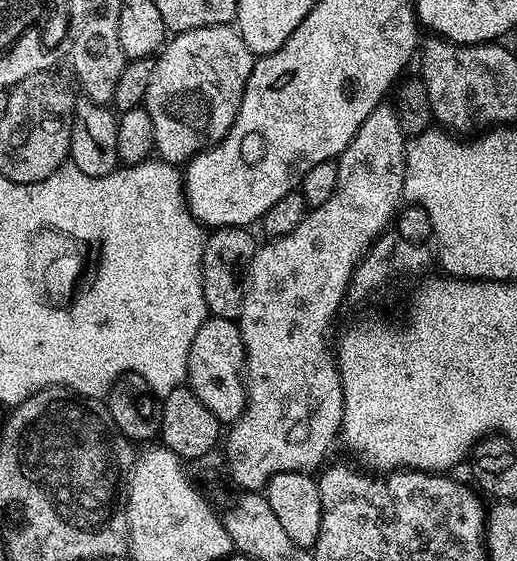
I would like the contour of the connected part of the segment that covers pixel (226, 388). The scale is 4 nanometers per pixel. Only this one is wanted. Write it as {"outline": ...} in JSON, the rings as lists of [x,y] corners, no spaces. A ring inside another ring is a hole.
{"outline":[[[209,315],[204,325],[190,342],[187,387],[219,418],[221,425],[230,426],[244,413],[246,403],[246,377],[244,375],[244,343],[239,323],[235,320]]]}

